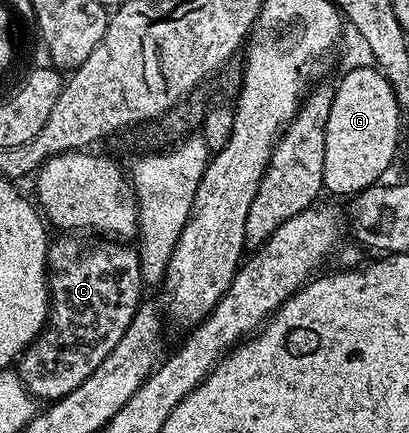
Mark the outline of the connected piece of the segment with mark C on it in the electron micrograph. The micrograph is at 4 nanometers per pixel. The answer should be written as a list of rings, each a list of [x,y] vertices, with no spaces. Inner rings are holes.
[[[58,236],[49,243],[46,252],[46,280],[50,283],[50,312],[42,333],[27,348],[25,354],[16,363],[16,373],[24,383],[28,393],[35,399],[46,398],[47,403],[57,402],[59,398],[68,396],[100,364],[104,364],[104,356],[120,344],[120,336],[132,324],[132,316],[143,301],[144,283],[141,278],[141,260],[139,251],[122,240],[94,240],[89,242],[86,236]]]

